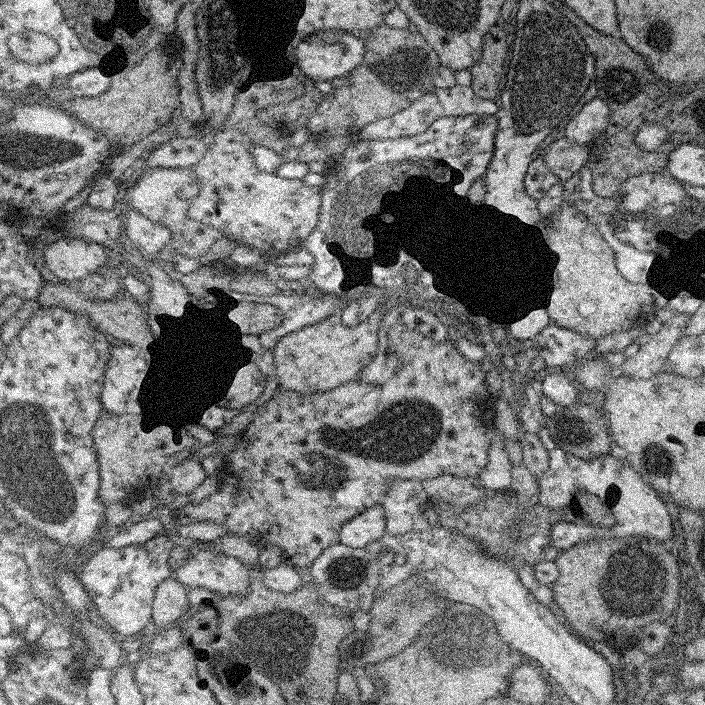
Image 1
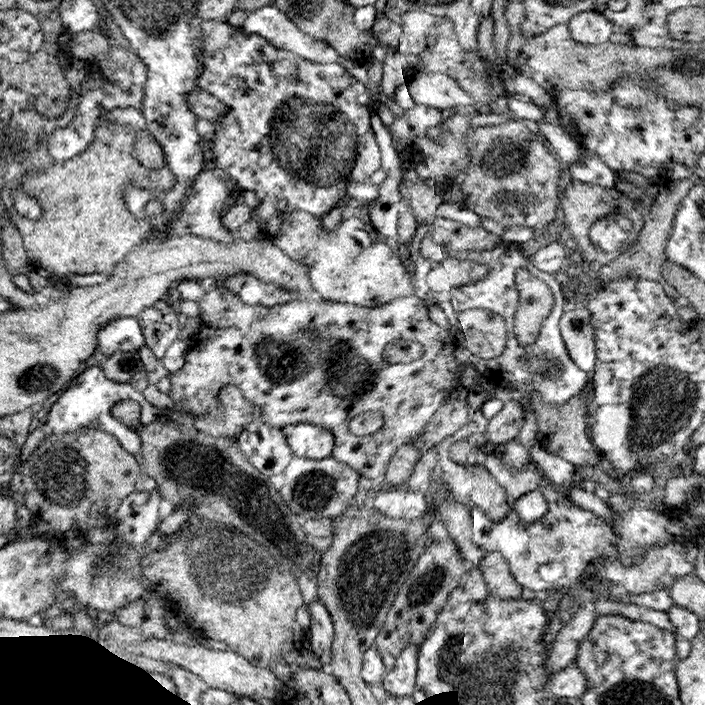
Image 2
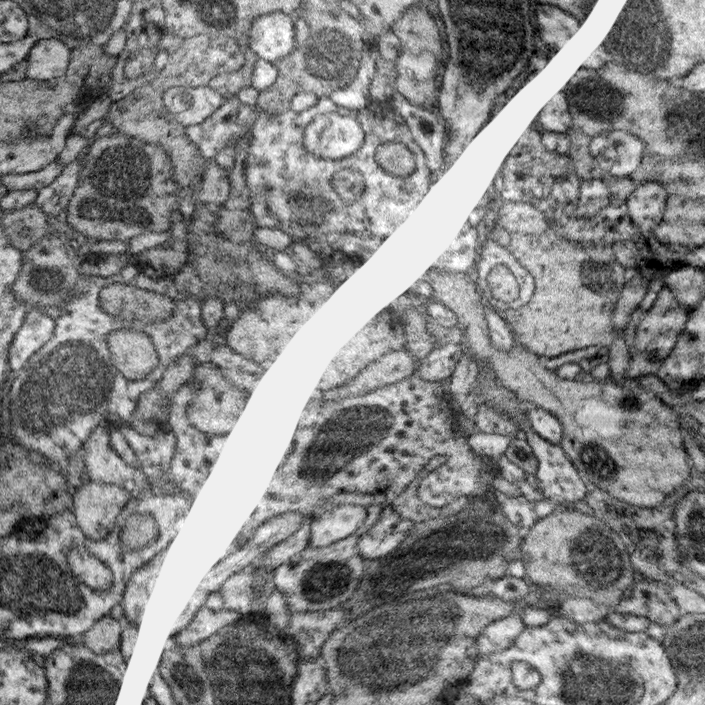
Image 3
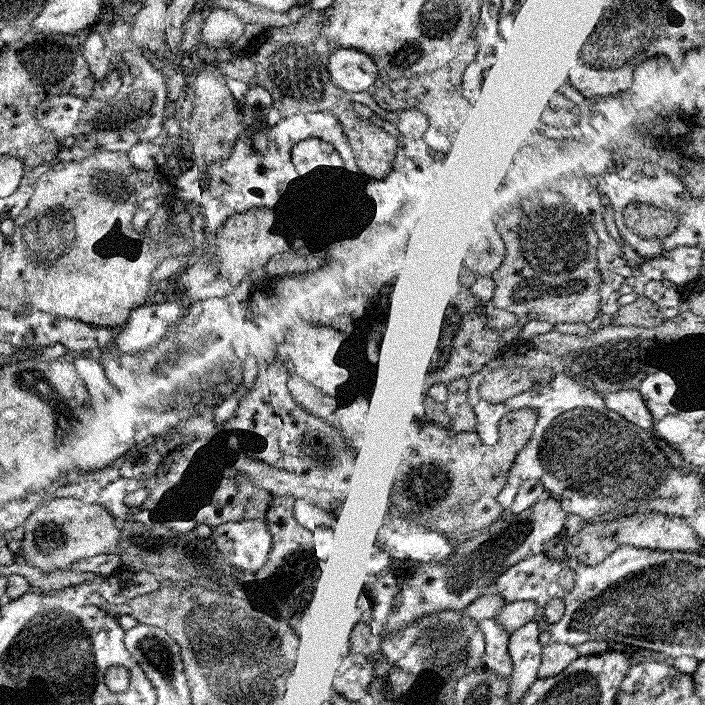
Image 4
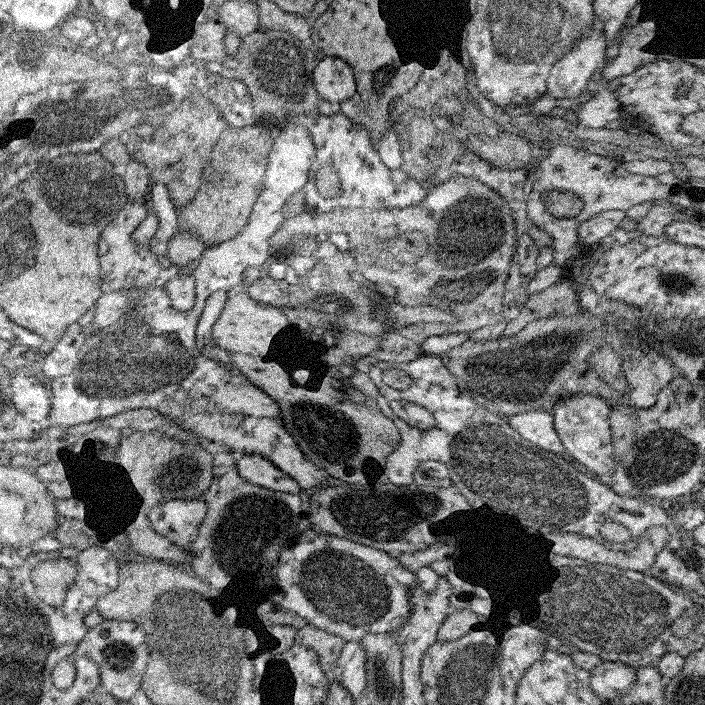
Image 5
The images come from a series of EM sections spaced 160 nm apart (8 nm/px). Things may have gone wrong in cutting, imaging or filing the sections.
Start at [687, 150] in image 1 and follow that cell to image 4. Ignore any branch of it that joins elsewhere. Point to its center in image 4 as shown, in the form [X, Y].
[2, 178]

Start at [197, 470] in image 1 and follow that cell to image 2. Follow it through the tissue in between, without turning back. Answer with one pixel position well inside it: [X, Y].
[504, 426]

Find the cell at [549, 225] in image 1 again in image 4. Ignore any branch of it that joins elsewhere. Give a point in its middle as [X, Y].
[74, 249]

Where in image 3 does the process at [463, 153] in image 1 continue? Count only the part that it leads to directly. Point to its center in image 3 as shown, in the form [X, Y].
[288, 187]

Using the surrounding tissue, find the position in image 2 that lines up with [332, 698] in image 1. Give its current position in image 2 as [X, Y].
[333, 625]

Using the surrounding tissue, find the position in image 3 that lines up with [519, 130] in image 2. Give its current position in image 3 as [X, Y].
[109, 152]

